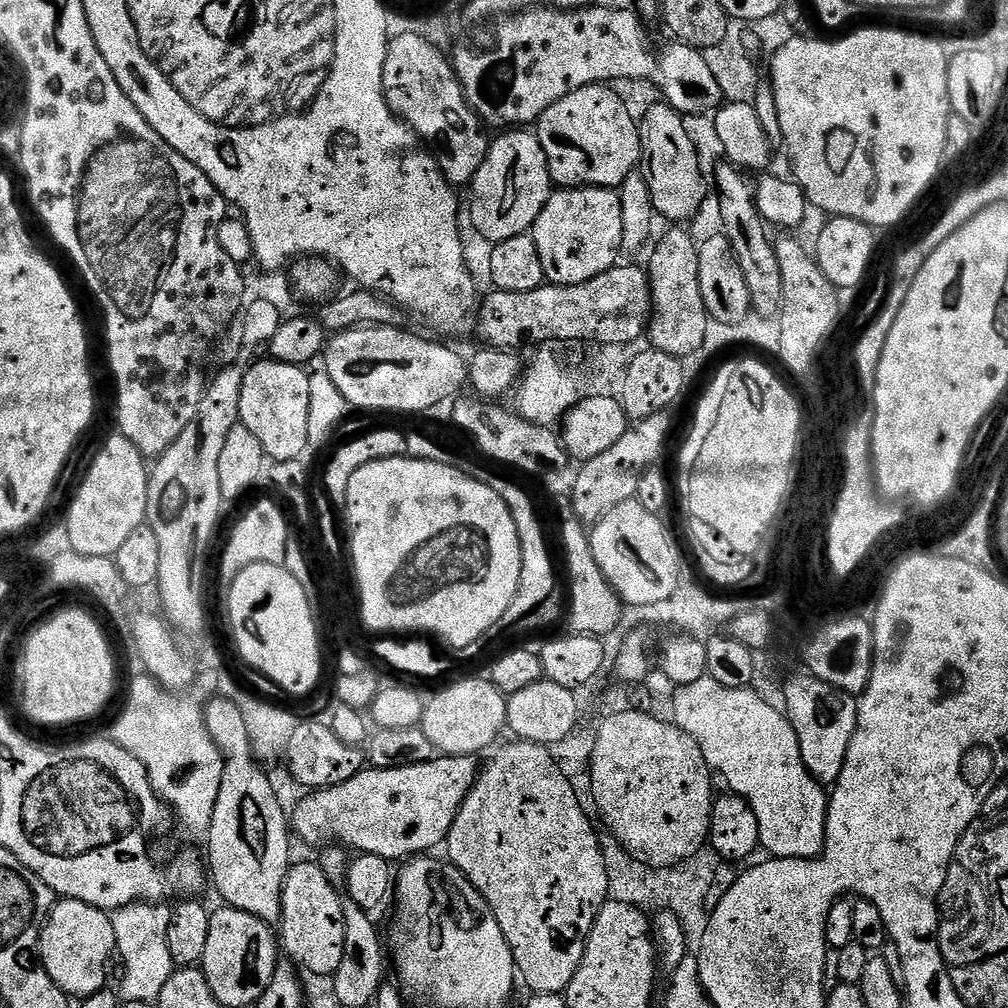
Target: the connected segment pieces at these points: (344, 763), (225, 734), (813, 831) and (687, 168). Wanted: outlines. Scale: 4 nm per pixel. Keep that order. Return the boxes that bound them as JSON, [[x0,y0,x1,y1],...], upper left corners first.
[[286,720,366,790],[204,698,292,926],[671,675,828,860],[639,102,710,222]]

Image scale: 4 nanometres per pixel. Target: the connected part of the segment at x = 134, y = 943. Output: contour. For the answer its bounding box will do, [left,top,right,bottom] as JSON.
[111,902,174,1005]

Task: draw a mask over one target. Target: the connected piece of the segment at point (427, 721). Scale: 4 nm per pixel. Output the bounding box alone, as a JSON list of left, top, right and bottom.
[422,678,508,756]

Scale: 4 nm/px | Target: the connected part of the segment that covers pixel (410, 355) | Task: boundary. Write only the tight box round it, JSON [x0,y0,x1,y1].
[322,326,469,412]

